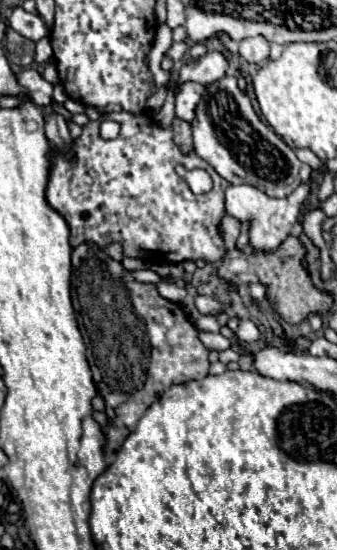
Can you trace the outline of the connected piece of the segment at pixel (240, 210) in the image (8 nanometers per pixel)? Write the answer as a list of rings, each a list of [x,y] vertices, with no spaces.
[[[312,181],[300,183],[294,193],[290,193],[288,197],[282,197],[282,199],[272,199],[264,191],[252,187],[252,185],[228,187],[228,191],[226,191],[226,211],[228,211],[228,215],[236,217],[238,221],[244,221],[244,219],[252,221],[252,227],[250,227],[252,247],[262,249],[262,251],[274,251],[290,235],[290,229],[298,221],[302,205],[308,201],[310,193],[312,193]]]

